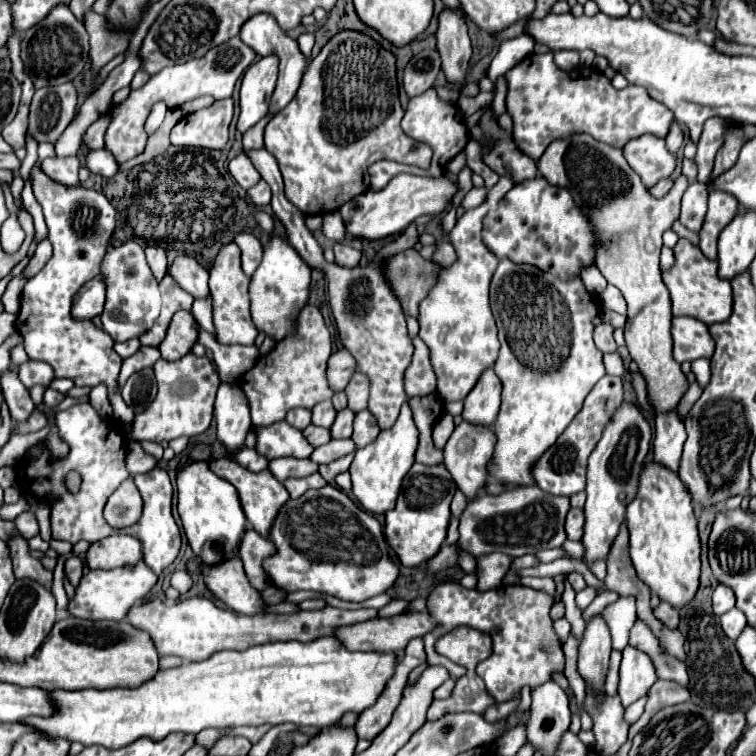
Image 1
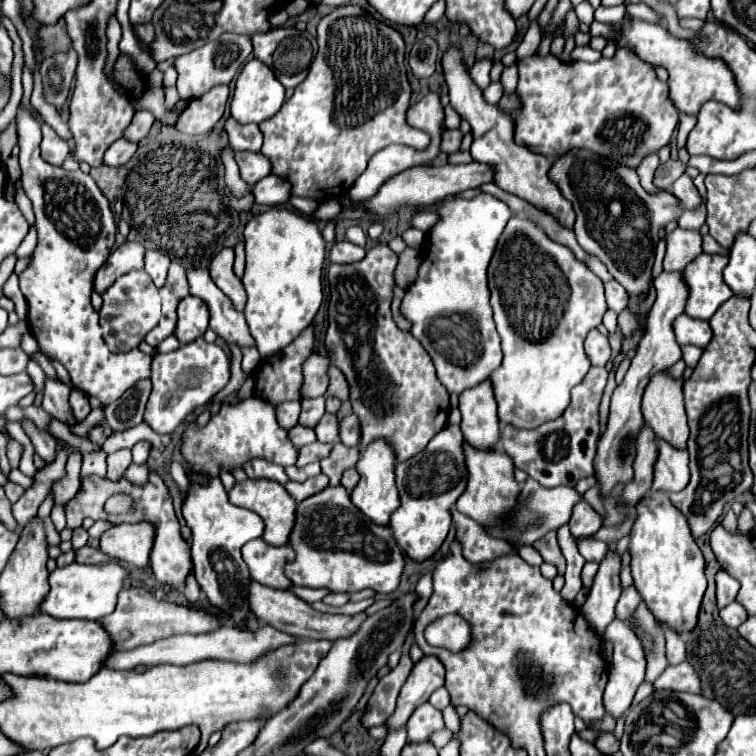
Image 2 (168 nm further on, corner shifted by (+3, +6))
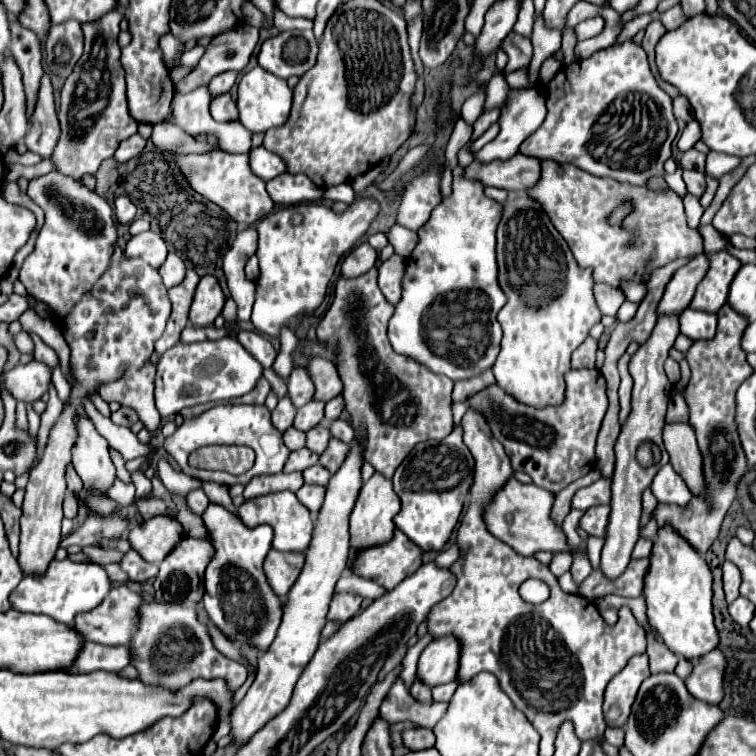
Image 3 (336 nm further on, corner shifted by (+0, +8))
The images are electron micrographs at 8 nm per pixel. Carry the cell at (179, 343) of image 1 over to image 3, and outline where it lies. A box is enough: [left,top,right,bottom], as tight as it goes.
[190,276,224,328]

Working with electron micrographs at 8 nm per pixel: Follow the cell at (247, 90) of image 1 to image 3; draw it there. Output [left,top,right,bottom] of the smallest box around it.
[238,66,292,134]

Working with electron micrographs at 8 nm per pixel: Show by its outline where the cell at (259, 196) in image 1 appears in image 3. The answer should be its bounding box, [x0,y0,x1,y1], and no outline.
[266,174,322,204]

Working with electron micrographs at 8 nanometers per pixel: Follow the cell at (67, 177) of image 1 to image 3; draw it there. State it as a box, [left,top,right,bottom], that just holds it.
[24,74,60,158]

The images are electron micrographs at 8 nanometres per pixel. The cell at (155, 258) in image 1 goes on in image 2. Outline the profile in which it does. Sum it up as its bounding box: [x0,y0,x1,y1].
[145,250,169,288]

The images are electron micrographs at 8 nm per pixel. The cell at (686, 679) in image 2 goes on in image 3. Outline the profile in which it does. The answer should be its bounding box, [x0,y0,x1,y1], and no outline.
[684,650,726,704]

